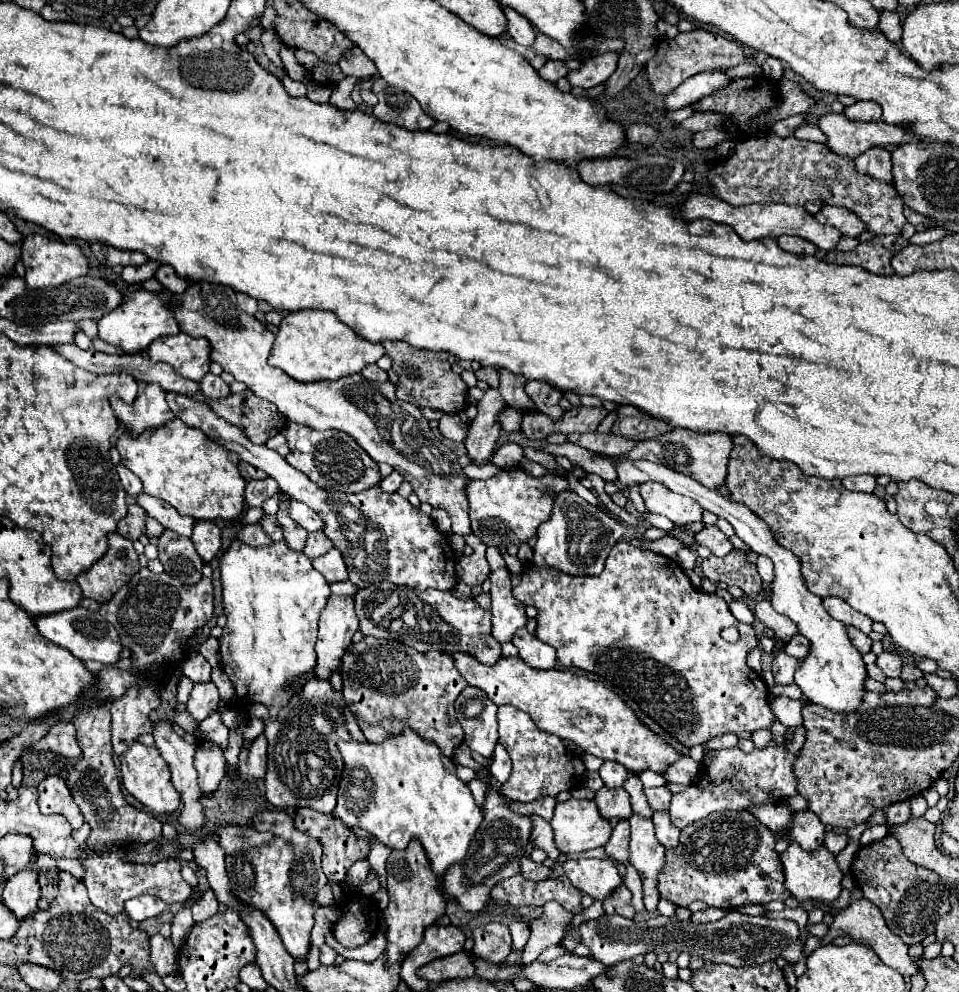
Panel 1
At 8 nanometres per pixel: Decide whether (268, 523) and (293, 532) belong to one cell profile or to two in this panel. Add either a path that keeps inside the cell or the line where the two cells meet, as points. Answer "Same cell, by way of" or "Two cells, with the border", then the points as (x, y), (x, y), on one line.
Two cells, with the border (277, 515), (277, 520), (279, 521), (279, 524), (282, 526), (284, 532), (284, 541)

